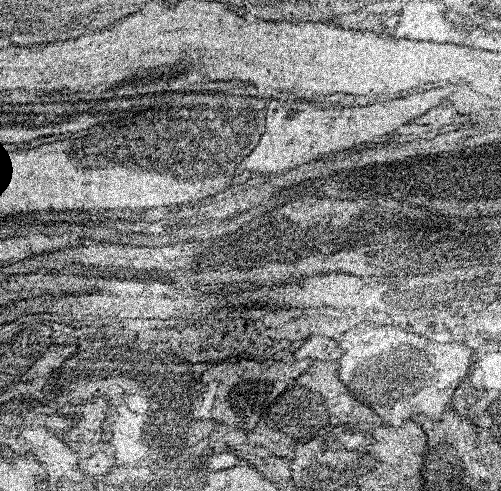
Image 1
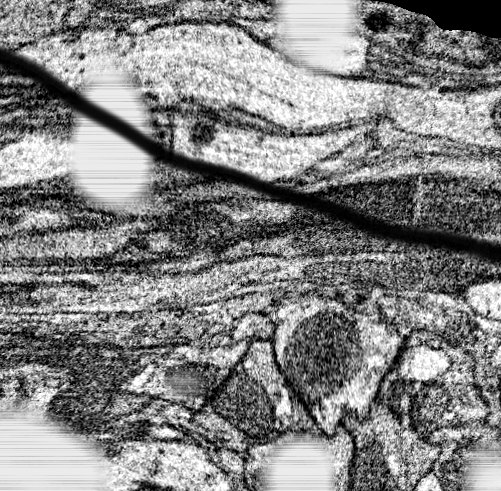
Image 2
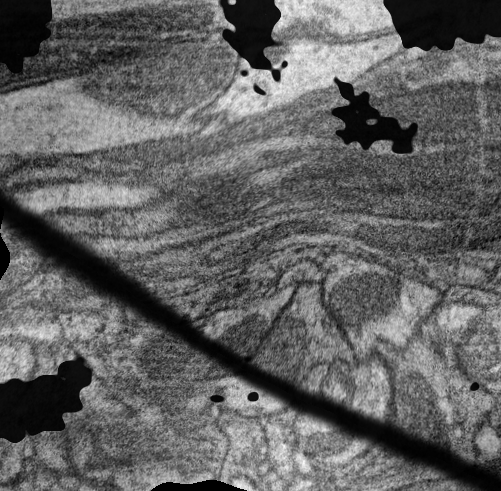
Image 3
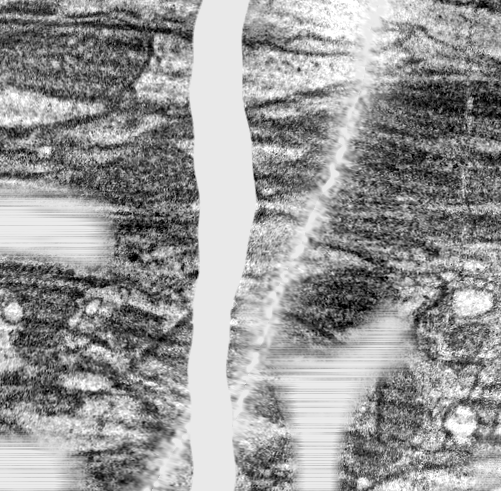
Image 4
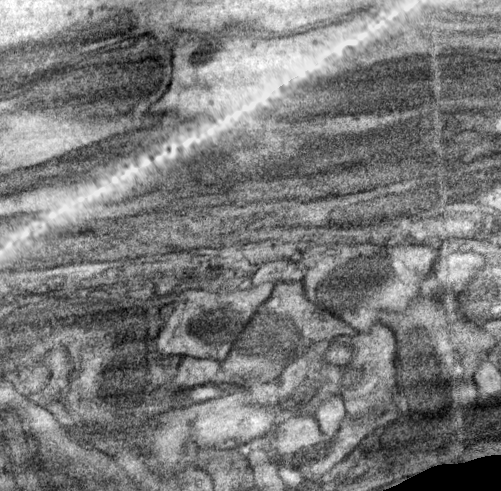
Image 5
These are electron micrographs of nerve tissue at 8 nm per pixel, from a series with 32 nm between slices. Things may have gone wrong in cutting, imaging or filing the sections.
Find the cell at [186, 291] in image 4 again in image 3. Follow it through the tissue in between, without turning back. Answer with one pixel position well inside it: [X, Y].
[304, 270]

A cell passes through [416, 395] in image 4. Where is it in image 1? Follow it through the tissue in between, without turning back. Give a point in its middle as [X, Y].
[463, 480]

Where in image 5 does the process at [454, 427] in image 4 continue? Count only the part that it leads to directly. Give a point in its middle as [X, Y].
[489, 379]

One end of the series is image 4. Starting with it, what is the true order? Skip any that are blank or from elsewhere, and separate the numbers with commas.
4, 1, 2, 5, 3

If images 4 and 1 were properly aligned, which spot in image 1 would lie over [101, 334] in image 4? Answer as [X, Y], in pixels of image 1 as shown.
[220, 415]

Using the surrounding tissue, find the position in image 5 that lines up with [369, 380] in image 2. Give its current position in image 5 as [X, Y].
[408, 291]

